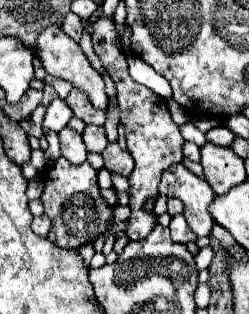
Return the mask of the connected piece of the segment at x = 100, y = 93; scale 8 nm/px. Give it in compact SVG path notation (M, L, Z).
M49 25L47 29L41 31L41 35L37 39L37 57L39 57L41 65L45 67L45 71L49 75L67 79L69 83L73 83L73 87L77 87L77 89L81 89L81 91L85 91L89 95L93 107L107 109L107 93L105 93L103 77L91 67L89 59L85 57L85 53L79 47L79 43L73 41L59 25Z

